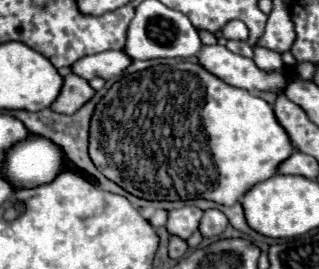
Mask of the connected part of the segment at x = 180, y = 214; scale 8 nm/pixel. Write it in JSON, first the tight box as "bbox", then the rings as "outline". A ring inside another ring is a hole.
{"bbox":[166,206,202,240],"outline":[[[182,206],[182,208],[170,210],[166,228],[168,228],[170,234],[176,234],[182,240],[186,240],[192,232],[198,230],[200,218],[202,218],[202,210],[200,208],[196,208],[196,206]]]}

